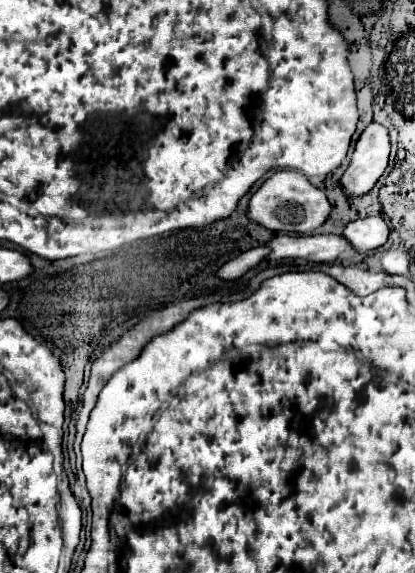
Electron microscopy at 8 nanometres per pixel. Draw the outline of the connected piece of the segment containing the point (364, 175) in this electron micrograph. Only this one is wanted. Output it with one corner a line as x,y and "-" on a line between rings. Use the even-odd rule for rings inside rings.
370,122
360,134
350,166
342,176
342,186
348,196
366,194
388,166
390,154
390,136
386,126

